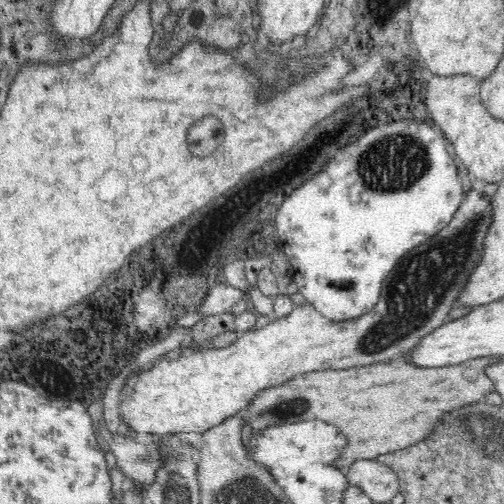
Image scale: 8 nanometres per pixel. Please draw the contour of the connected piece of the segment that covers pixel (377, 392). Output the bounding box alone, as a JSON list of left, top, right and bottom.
[240,353,500,471]

